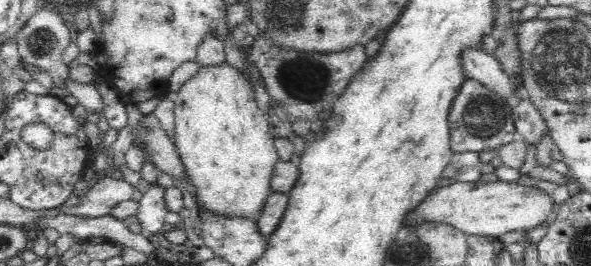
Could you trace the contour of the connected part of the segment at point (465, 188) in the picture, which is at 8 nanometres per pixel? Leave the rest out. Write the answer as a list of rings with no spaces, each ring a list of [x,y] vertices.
[[[483,182],[453,184],[437,187],[429,193],[403,219],[403,231],[413,232],[425,222],[448,224],[469,236],[485,236],[498,242],[501,236],[509,232],[532,231],[545,222],[554,212],[554,204],[549,195],[540,188],[523,186],[518,182]]]

